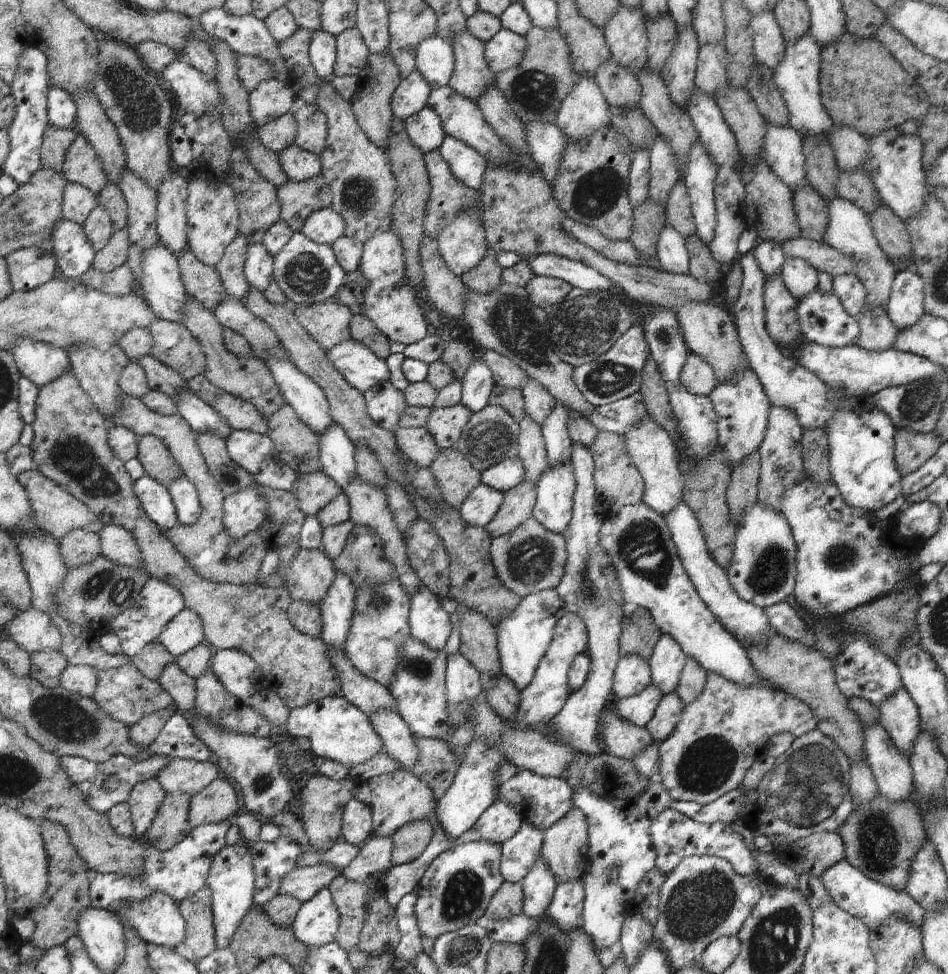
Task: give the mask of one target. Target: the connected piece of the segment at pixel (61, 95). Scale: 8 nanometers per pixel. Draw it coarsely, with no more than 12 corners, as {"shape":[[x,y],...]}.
{"shape":[[60,87],[47,92],[47,117],[56,128],[74,127],[76,103]]}

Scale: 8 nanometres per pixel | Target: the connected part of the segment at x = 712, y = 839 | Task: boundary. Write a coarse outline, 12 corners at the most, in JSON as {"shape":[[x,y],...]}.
{"shape":[[674,809],[653,820],[661,873],[688,857],[759,870],[734,822],[699,823]]}

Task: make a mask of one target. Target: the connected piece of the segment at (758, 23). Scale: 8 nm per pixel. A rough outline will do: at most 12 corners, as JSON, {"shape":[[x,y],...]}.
{"shape":[[775,14],[749,20],[758,64],[774,72],[783,61],[785,40]]}

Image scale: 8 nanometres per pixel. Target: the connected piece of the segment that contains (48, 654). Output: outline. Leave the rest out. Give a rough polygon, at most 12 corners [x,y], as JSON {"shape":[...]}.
{"shape":[[60,651],[29,655],[28,676],[47,688],[60,687],[69,665]]}

